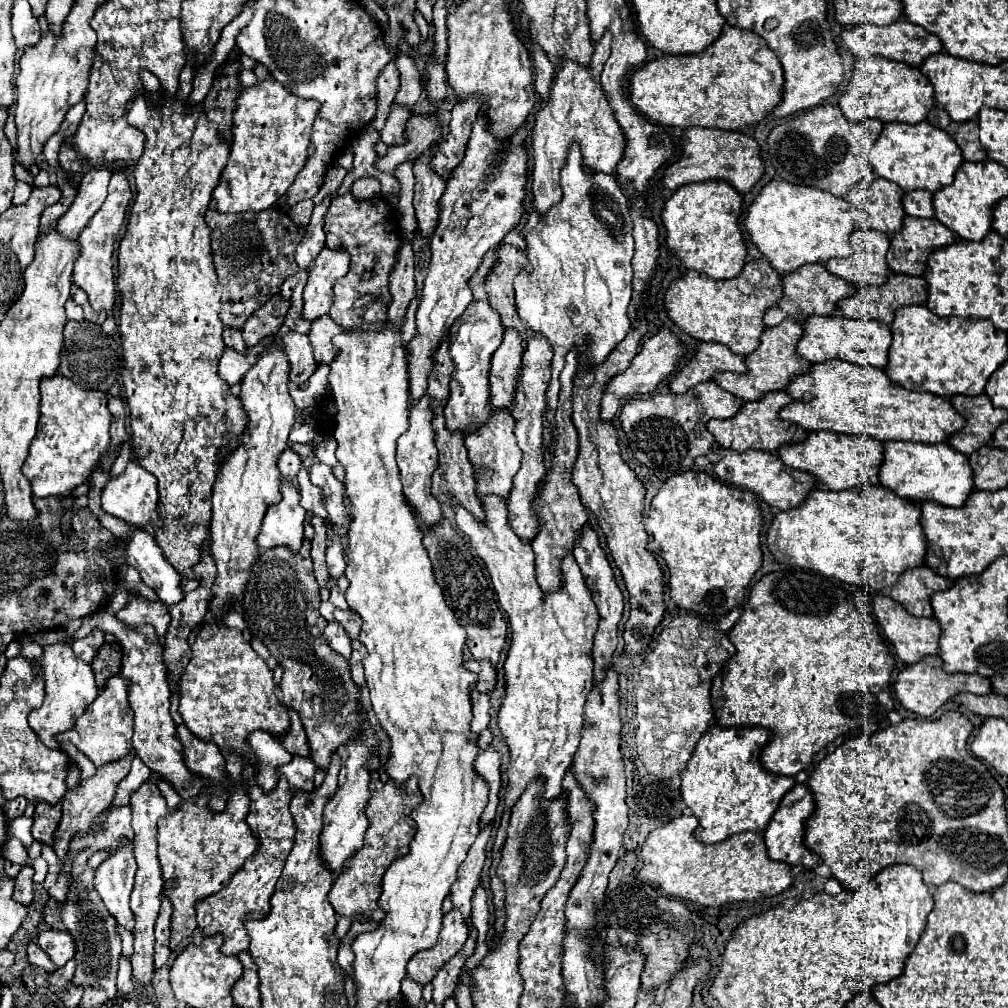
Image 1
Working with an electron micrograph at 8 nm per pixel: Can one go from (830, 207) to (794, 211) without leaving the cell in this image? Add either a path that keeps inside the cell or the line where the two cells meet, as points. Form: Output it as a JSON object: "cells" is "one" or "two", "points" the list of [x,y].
{"cells":"one","points":[[812,213]]}

